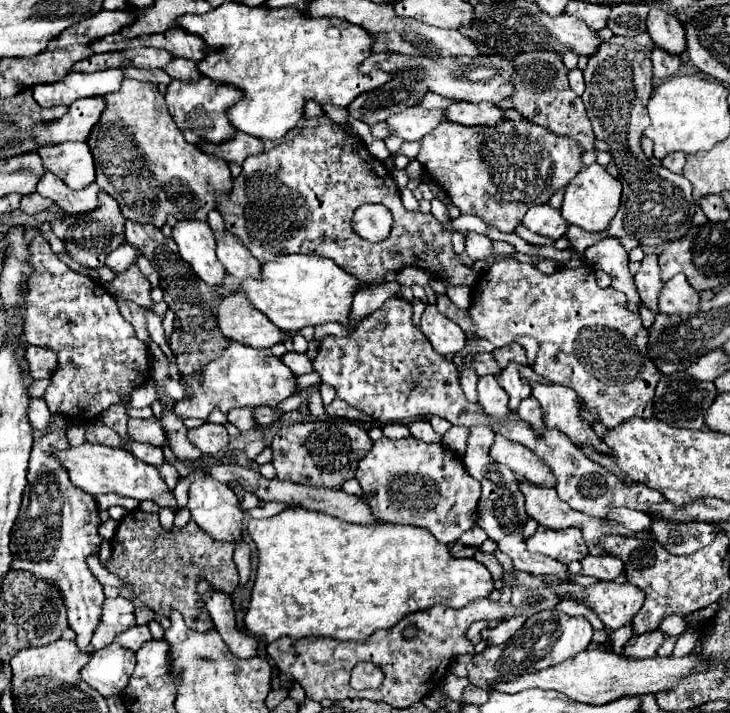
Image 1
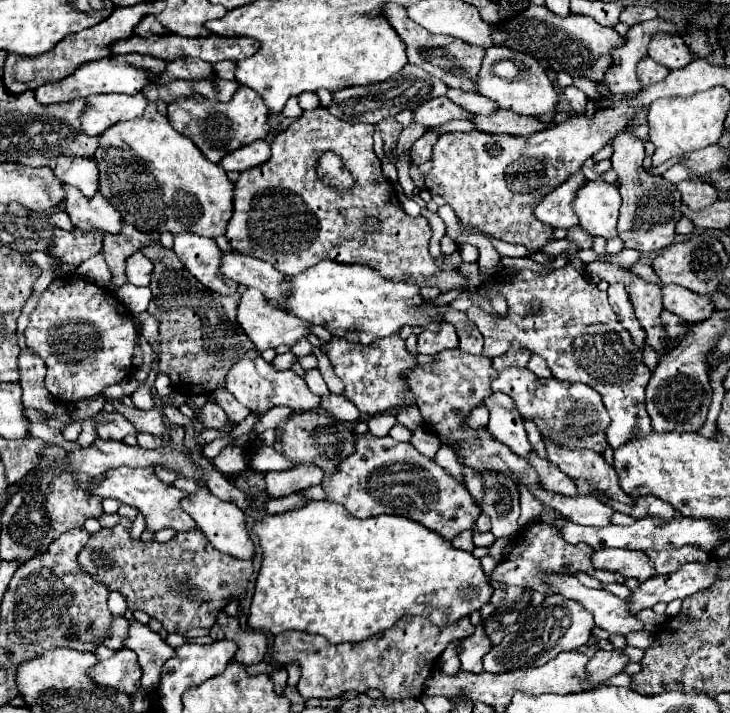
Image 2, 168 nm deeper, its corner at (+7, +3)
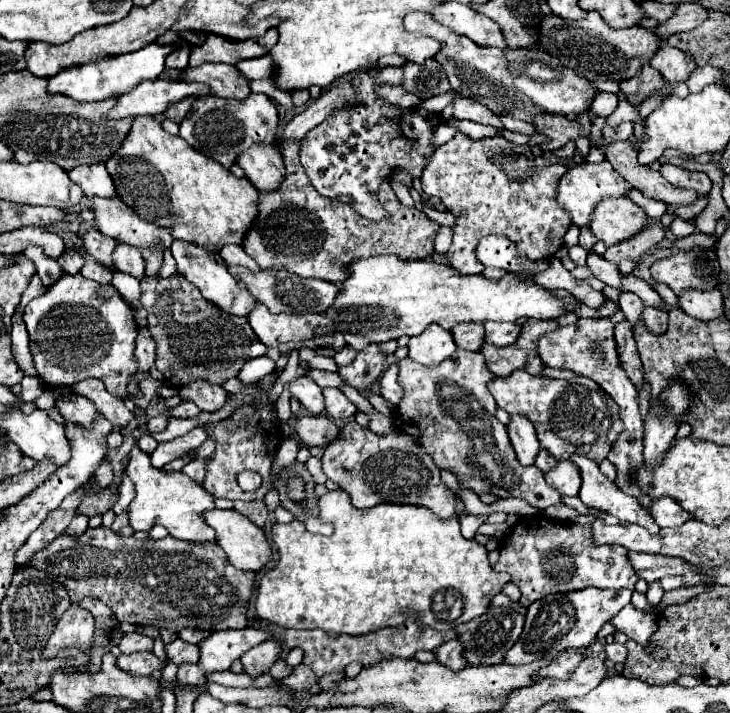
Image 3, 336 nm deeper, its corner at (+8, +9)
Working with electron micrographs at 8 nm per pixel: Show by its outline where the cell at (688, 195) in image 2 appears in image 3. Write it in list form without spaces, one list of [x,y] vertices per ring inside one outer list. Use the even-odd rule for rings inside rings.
[[[663,163],[661,165],[661,175],[675,187],[681,187],[681,189],[695,189],[699,191],[701,195],[707,195],[711,191],[711,179],[701,173],[701,171],[687,171],[683,167],[677,167],[677,165],[669,165],[669,163]]]

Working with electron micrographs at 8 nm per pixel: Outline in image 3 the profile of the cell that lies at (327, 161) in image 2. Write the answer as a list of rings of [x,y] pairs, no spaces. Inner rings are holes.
[[[385,67],[375,75],[361,71],[355,77],[357,105],[353,109],[341,109],[329,115],[323,123],[311,129],[301,143],[301,165],[313,187],[329,197],[351,205],[359,215],[379,221],[387,217],[387,211],[377,201],[377,189],[383,179],[403,181],[411,187],[411,181],[421,177],[425,161],[431,157],[433,131],[441,123],[439,113],[427,113],[421,109],[399,109],[387,105],[375,93],[375,83],[401,85],[401,69]]]

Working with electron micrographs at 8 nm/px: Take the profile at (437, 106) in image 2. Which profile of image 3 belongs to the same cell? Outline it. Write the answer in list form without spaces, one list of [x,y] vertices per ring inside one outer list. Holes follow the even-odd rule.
[[[455,95],[451,105],[455,109],[455,113],[453,113],[455,119],[469,119],[469,121],[475,121],[481,125],[491,125],[495,129],[503,129],[499,117],[491,109],[483,107],[481,103],[475,103],[473,99],[467,99],[463,95]]]

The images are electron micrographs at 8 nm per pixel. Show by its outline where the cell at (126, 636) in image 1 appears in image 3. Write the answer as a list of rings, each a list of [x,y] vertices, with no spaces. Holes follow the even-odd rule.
[[[175,639],[175,641],[167,643],[167,645],[165,645],[165,651],[167,651],[167,657],[169,657],[173,663],[177,663],[177,665],[183,663],[183,661],[195,663],[195,661],[199,659],[199,649],[197,649],[197,645],[189,645],[189,643],[181,641],[181,639]]]

